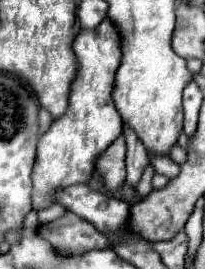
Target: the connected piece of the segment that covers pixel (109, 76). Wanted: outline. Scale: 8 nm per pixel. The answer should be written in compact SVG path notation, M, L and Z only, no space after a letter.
M105 18L95 30L81 30L73 40L77 58L77 76L71 84L69 106L65 116L55 120L37 142L37 162L33 168L33 208L41 210L51 204L51 192L71 184L85 184L95 160L121 134L123 122L111 100L113 76L121 62L121 36L115 24Z

